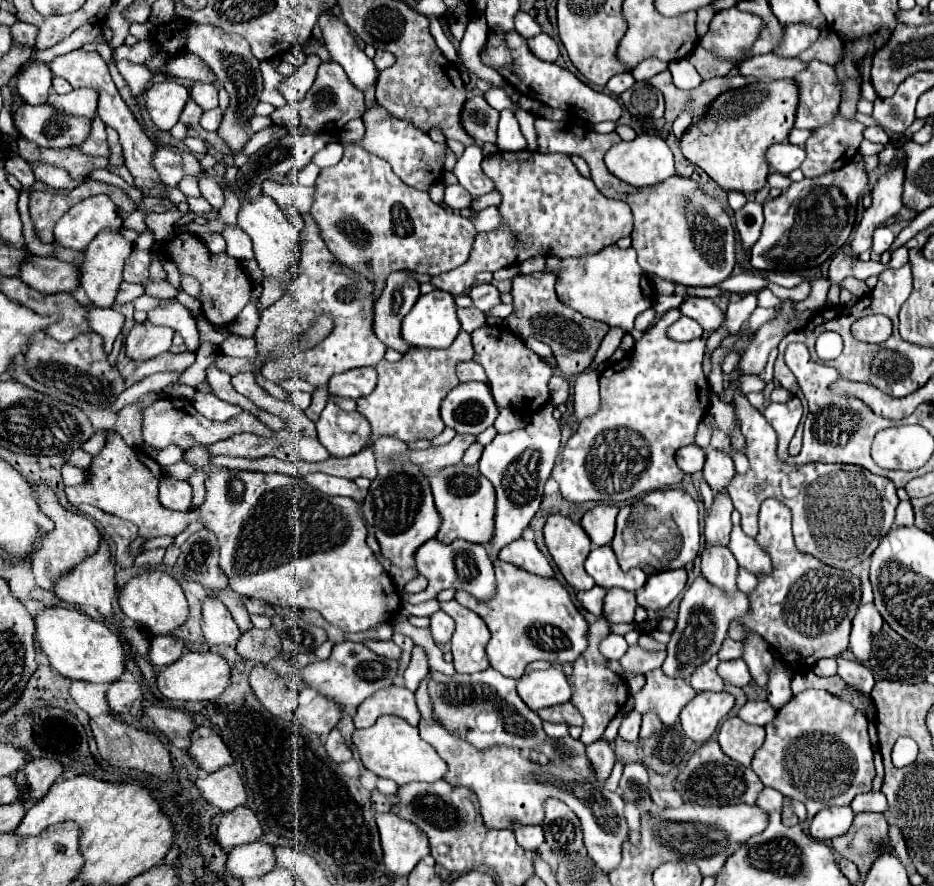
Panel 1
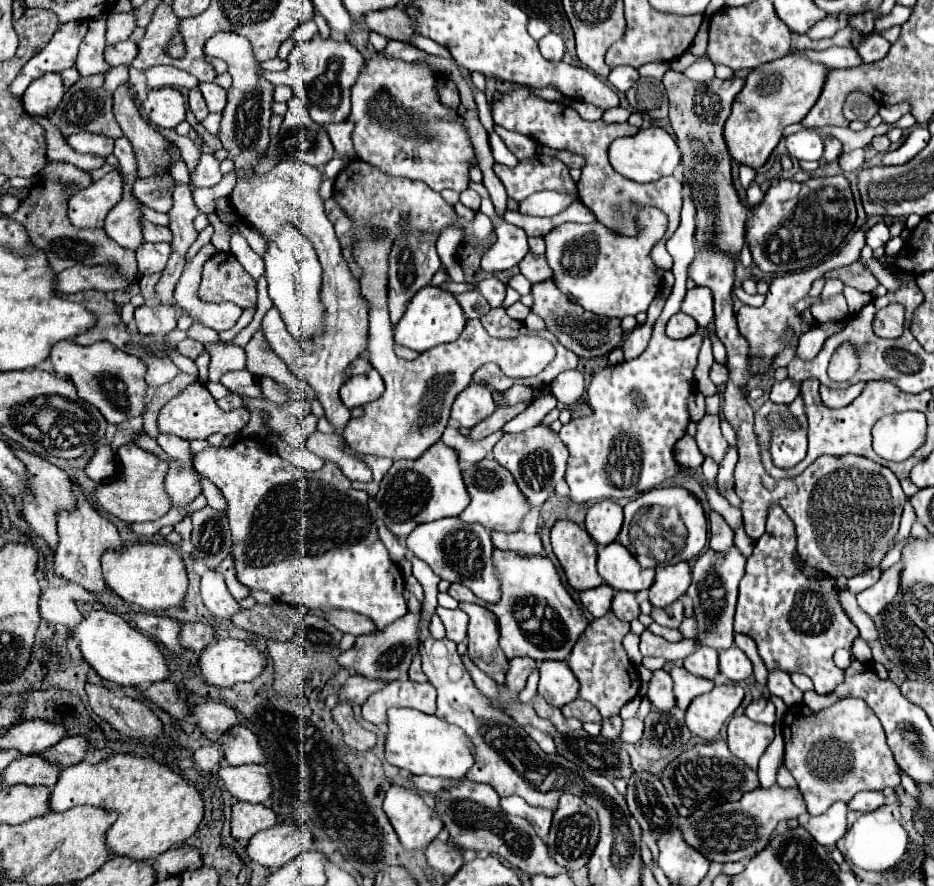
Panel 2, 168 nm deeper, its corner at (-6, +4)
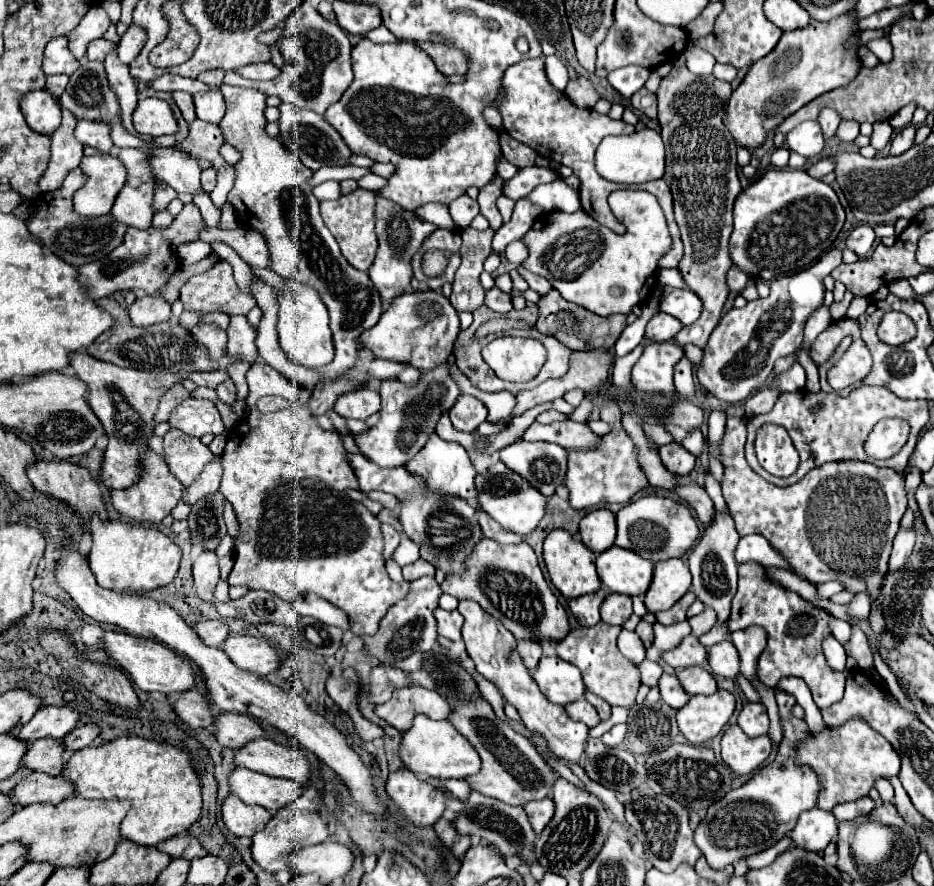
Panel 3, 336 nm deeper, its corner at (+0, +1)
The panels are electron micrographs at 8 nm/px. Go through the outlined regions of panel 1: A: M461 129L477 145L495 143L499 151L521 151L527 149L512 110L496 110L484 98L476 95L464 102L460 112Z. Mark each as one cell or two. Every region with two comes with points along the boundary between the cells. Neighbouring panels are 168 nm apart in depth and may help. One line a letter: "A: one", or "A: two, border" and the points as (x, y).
A: two, border (500, 111), (496, 126), (495, 142)

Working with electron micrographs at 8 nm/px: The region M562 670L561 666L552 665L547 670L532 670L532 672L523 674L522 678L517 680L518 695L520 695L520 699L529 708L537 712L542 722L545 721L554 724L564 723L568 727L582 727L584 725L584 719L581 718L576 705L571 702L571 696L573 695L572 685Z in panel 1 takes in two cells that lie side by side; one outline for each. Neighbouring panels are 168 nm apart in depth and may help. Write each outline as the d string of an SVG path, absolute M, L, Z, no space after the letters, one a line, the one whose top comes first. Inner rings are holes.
M552 665L547 670L532 670L517 680L520 699L537 712L541 708L571 701L572 685L562 667Z
M571 701L565 704L557 704L555 706L548 706L537 710L538 716L541 721L551 722L554 724L564 723L568 727L584 725L584 719L581 718L581 714L576 705L572 704Z

